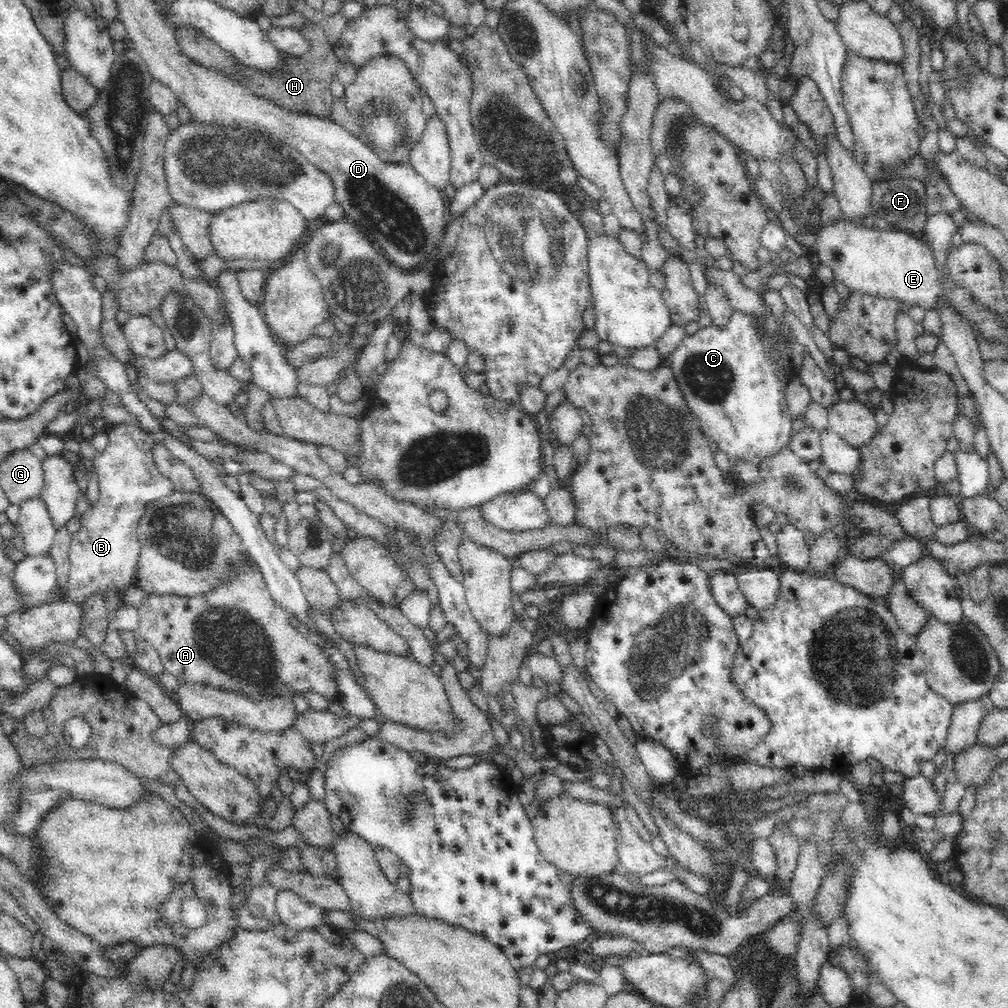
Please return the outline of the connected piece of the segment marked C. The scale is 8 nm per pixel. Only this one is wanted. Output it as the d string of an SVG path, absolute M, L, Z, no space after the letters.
M735 311L724 328L711 325L709 327L699 328L692 335L685 334L676 350L672 352L668 358L668 364L675 374L675 379L678 381L680 389L682 389L682 394L684 395L685 401L688 403L688 408L698 417L698 421L700 421L701 431L704 436L708 436L708 438L714 440L720 451L726 452L729 462L732 465L736 464L738 460L744 460L746 463L758 465L760 462L764 462L764 458L768 458L769 455L776 455L778 451L788 447L789 439L791 438L790 431L793 419L788 411L788 402L784 395L784 390L786 390L788 386L786 373L784 373L784 369L782 369L780 365L776 365L776 363L770 361L768 352L770 352L770 345L768 345L768 341L764 339L764 335L758 331L754 317Z

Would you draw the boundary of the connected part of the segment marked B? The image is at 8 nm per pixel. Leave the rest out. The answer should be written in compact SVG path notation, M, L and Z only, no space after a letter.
M113 424L106 429L110 443L101 454L93 458L93 470L98 477L99 498L94 508L86 508L79 520L79 530L72 534L69 550L69 579L65 599L80 604L92 594L104 594L106 590L126 588L134 584L134 576L139 572L140 543L138 526L145 510L151 502L170 496L174 483L159 473L153 459L154 439L148 432L136 426Z

